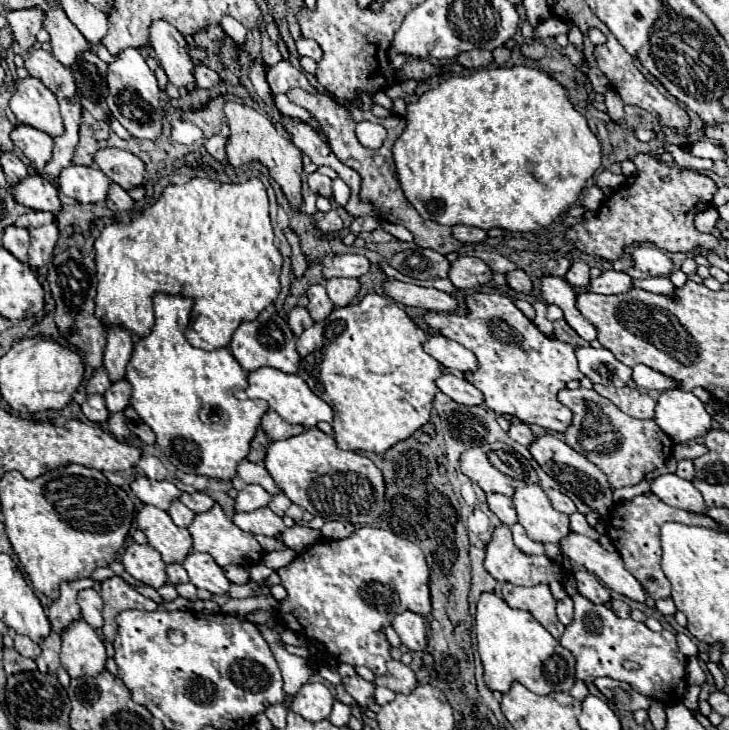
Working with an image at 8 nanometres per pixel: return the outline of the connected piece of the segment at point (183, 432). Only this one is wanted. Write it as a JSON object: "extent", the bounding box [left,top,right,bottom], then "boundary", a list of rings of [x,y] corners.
{"extent":[126,292,268,480],"boundary":[[[162,292],[154,296],[156,324],[148,336],[136,340],[132,358],[126,366],[126,380],[132,384],[130,404],[140,414],[140,418],[154,430],[156,444],[180,472],[194,472],[206,474],[208,478],[230,480],[236,474],[238,462],[248,456],[250,440],[260,426],[262,414],[268,410],[268,404],[264,400],[238,400],[232,394],[234,388],[244,390],[248,386],[248,380],[244,368],[238,364],[238,360],[228,348],[216,348],[206,352],[186,342],[184,330],[190,324],[192,306],[194,300],[188,296],[170,296]]]}

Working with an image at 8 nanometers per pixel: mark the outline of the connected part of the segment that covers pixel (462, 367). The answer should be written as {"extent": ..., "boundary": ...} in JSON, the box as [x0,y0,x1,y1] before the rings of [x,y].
{"extent":[424,334,478,372],"boundary":[[[428,334],[426,342],[424,342],[424,350],[436,358],[442,366],[452,368],[452,370],[460,370],[460,372],[468,372],[468,370],[476,370],[478,362],[476,356],[460,346],[456,340],[450,340],[442,334]]]}

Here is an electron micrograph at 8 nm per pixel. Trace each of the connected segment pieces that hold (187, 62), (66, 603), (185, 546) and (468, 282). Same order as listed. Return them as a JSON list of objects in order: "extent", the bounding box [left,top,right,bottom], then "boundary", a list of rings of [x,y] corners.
[{"extent":[150,20,194,88],"boundary":[[[156,20],[150,26],[150,46],[156,52],[160,66],[164,68],[168,80],[178,88],[188,88],[194,84],[194,62],[186,52],[184,36],[164,20]]]},{"extent":[48,578,94,632],"boundary":[[[90,578],[86,580],[68,580],[60,584],[60,598],[52,602],[48,608],[48,620],[52,624],[52,630],[62,632],[70,622],[80,618],[80,606],[76,602],[76,594],[84,588],[90,588],[94,582]]]},{"extent":[136,504,192,564],"boundary":[[[144,504],[136,516],[136,524],[146,534],[148,544],[162,554],[162,560],[166,564],[182,562],[192,550],[190,532],[176,526],[166,510]]]},{"extent":[448,256,492,290],"boundary":[[[460,256],[450,264],[448,278],[454,284],[454,288],[470,290],[492,280],[492,270],[480,258]]]}]

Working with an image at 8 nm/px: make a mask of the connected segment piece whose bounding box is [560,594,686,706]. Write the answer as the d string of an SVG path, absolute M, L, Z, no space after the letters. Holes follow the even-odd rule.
M574 594L572 600L574 600L574 622L562 634L560 644L576 656L576 678L578 680L584 680L586 684L590 684L598 676L608 676L608 678L614 678L614 680L628 682L634 690L638 690L640 694L656 698L664 706L670 706L670 704L676 704L676 702L682 700L682 696L686 692L686 656L678 650L676 636L672 632L668 632L668 630L652 632L642 622L634 622L632 618L622 620L610 608L594 604L588 598L584 598L582 594ZM626 660L636 662L638 668L636 670L626 670L624 668Z

